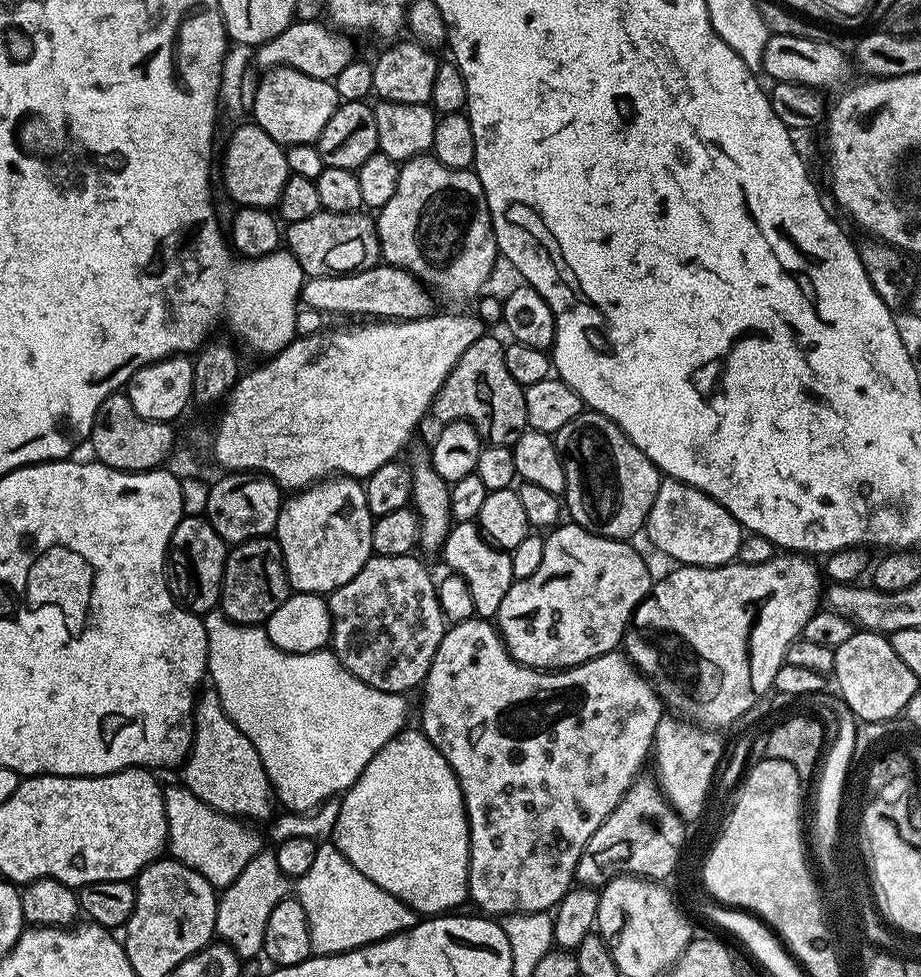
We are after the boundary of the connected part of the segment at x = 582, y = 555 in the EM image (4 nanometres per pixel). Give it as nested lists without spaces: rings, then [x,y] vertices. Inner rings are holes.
[[[571,522],[561,523],[559,526],[551,529],[544,536],[544,545],[546,550],[542,553],[542,563],[538,565],[537,572],[530,574],[530,578],[512,581],[510,590],[506,590],[506,598],[502,598],[502,606],[498,606],[498,614],[494,617],[494,623],[504,640],[508,655],[525,668],[563,670],[590,662],[607,652],[617,651],[624,643],[624,633],[628,631],[631,625],[632,615],[635,614],[636,607],[647,598],[648,592],[652,589],[654,583],[654,575],[652,576],[651,570],[648,569],[647,562],[640,557],[639,550],[631,548],[631,543],[628,540],[615,540],[609,536],[599,536],[597,532],[591,532]]]

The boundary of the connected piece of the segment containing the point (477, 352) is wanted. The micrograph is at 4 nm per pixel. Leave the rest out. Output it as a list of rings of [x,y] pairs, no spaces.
[[[485,334],[482,338],[478,338],[478,342],[474,342],[474,346],[470,346],[470,350],[466,350],[466,354],[462,354],[462,358],[458,358],[454,370],[450,370],[446,382],[440,387],[436,397],[432,399],[430,412],[433,417],[437,416],[440,424],[465,420],[476,427],[481,441],[505,446],[515,444],[516,439],[528,428],[525,388],[518,382],[514,382],[514,378],[510,378],[510,370],[506,370],[504,350],[503,343],[499,344],[492,334]]]

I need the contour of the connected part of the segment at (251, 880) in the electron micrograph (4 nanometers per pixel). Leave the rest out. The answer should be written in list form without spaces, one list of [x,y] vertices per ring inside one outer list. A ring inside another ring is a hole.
[[[256,856],[226,889],[221,891],[216,908],[217,937],[230,945],[241,959],[259,955],[265,942],[265,928],[274,906],[287,897],[290,890],[289,879],[278,867],[277,858],[272,864],[256,864]],[[264,868],[264,872],[260,872]]]

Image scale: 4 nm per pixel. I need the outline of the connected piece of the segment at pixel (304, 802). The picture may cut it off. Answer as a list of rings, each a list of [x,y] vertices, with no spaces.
[[[213,610],[203,617],[208,639],[207,679],[218,694],[230,722],[250,738],[250,746],[258,750],[262,766],[272,783],[277,801],[280,800],[292,812],[308,812],[328,799],[347,792],[366,770],[370,758],[386,746],[397,734],[405,731],[408,720],[408,704],[399,692],[374,690],[366,686],[331,650],[310,654],[290,654],[278,650],[270,642],[268,629],[255,624],[236,624],[227,620],[223,612]]]

